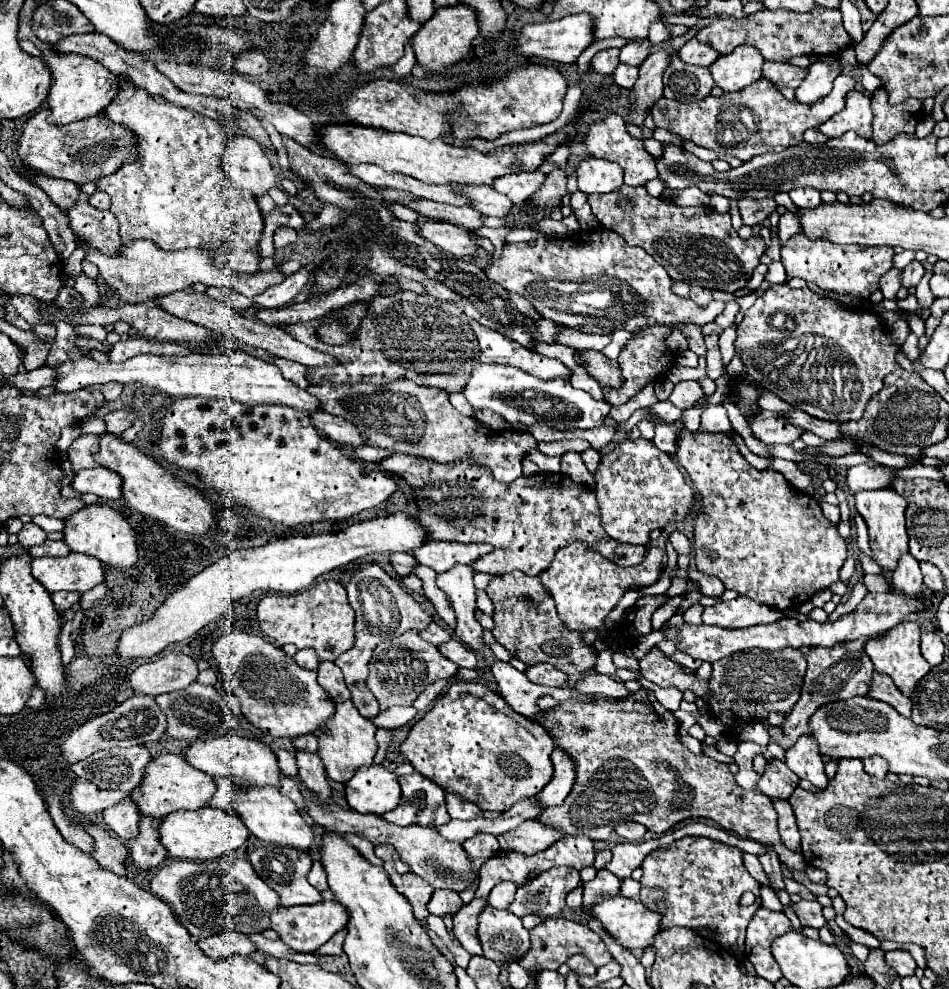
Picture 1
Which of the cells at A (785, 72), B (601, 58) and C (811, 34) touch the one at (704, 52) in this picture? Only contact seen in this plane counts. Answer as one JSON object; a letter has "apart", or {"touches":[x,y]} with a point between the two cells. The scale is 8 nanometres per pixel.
{"A":"apart","B":"apart","C":{"touches":[708,45]}}

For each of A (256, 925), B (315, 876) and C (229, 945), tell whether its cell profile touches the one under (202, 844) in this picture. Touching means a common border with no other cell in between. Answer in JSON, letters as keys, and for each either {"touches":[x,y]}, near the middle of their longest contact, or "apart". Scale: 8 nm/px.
{"A":{"touches":[203,860]},"B":"apart","C":"apart"}

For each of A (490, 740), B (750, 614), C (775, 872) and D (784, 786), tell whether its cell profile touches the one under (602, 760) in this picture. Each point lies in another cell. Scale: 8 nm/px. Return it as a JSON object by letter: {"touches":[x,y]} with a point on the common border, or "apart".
{"A":{"touches":[546,729]},"B":"apart","C":{"touches":[775,852]},"D":{"touches":[765,794]}}

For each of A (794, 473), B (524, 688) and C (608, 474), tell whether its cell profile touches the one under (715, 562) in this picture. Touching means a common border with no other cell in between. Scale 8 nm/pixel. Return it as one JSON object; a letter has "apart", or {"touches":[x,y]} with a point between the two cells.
{"A":{"touches":[785,478]},"B":"apart","C":{"touches":[676,461]}}

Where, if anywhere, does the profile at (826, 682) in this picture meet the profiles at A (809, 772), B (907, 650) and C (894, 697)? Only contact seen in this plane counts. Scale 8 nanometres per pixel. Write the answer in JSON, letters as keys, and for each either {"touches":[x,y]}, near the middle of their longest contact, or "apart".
{"A":{"touches":[796,740]},"B":{"touches":[867,655]},"C":{"touches":[869,682]}}

